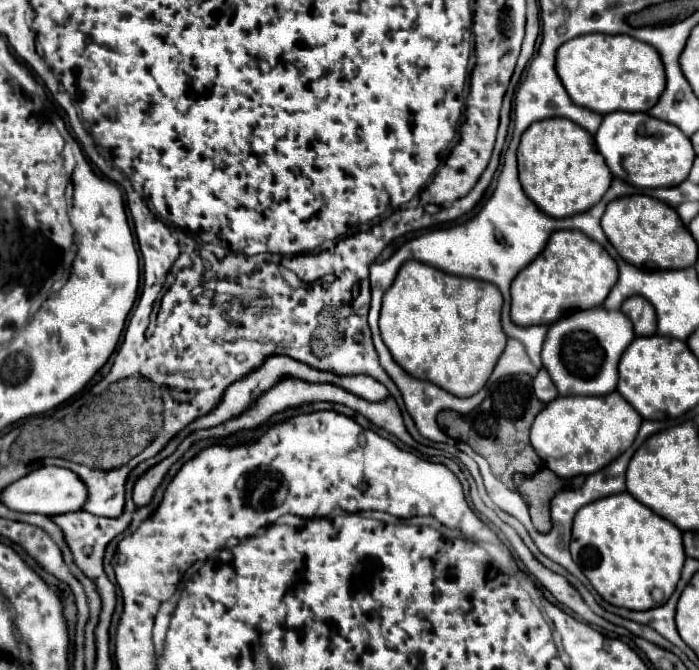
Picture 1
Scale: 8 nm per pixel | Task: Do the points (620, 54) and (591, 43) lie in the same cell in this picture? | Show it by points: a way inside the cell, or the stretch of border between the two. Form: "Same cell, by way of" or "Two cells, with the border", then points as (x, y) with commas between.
Same cell, by way of (602, 57)

